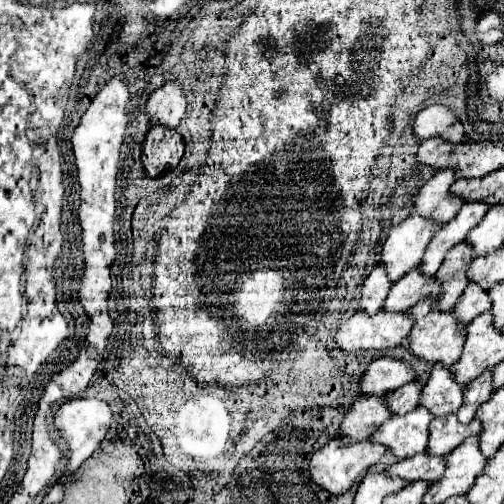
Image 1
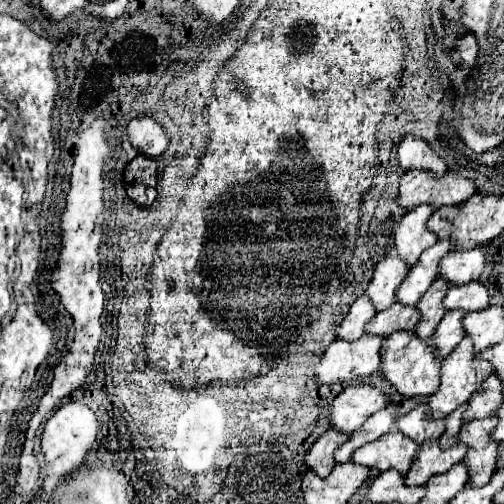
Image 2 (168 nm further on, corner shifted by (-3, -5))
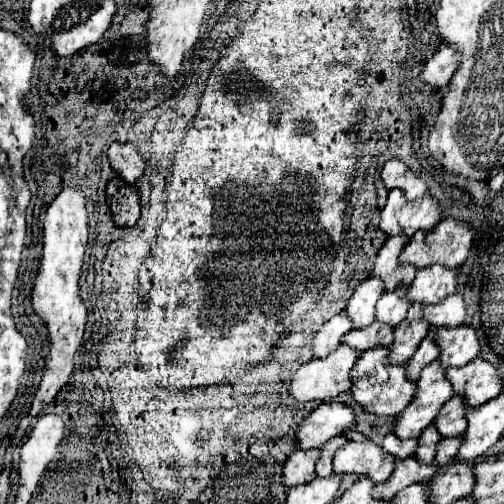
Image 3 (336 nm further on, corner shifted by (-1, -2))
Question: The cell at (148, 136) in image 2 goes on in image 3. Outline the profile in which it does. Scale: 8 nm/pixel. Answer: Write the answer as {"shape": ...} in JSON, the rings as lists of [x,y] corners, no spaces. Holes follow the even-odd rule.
{"shape":[[[114,142],[108,148],[108,158],[112,168],[126,180],[136,182],[144,174],[146,156],[140,152],[140,148],[132,142]]]}

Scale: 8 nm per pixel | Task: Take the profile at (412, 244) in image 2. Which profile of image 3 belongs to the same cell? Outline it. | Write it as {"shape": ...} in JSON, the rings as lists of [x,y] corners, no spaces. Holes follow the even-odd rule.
{"shape":[[[396,234],[396,236],[390,236],[384,246],[380,248],[378,256],[376,256],[376,264],[374,264],[374,270],[370,276],[378,276],[384,280],[386,284],[386,290],[394,290],[402,284],[410,284],[414,280],[414,274],[416,274],[416,266],[410,264],[410,266],[404,266],[398,256],[406,244],[406,234]]]}

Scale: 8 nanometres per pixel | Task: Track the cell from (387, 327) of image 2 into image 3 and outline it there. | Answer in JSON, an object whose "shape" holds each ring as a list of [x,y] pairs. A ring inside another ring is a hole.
{"shape":[[[374,322],[366,328],[358,328],[358,330],[350,330],[344,338],[344,344],[350,344],[354,348],[358,348],[360,352],[368,350],[368,348],[376,348],[380,344],[390,346],[394,342],[394,328],[390,324],[380,326],[380,322]]]}

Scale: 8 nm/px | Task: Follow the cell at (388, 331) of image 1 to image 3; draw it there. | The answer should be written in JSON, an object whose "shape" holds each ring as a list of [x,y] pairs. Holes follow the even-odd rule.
{"shape":[[[342,344],[324,358],[312,358],[294,374],[290,394],[298,402],[334,400],[340,392],[350,390],[350,372],[356,366],[358,356],[360,352],[356,348]]]}

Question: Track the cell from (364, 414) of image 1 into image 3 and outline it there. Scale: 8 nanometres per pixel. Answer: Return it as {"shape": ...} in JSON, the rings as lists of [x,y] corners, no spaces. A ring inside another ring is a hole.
{"shape":[[[298,448],[284,464],[282,482],[286,486],[298,486],[298,484],[312,482],[316,478],[316,462],[320,454],[322,454],[320,448],[308,448],[308,450]]]}

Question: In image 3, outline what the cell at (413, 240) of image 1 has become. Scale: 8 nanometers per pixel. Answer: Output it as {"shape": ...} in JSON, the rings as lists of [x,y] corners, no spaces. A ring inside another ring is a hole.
{"shape":[[[366,278],[352,294],[346,306],[346,314],[354,320],[354,328],[364,328],[374,322],[376,302],[384,294],[384,282],[380,278]]]}

